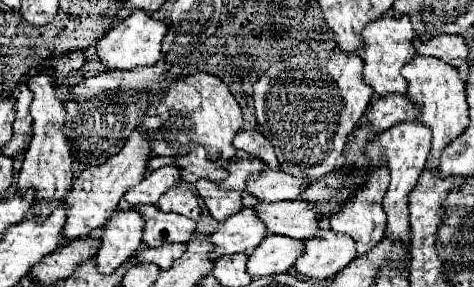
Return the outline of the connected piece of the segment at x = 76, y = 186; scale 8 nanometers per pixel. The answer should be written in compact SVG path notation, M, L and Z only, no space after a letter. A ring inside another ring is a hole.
M133 129L131 137L125 141L125 145L121 147L121 151L117 155L107 159L103 165L87 167L75 179L71 191L65 195L65 201L69 203L69 215L67 215L67 223L63 227L63 235L69 239L77 239L77 237L87 237L91 229L103 227L105 221L109 219L109 213L113 213L113 209L119 205L121 197L127 193L127 189L137 185L141 179L145 179L147 163L151 157L153 157L151 139L143 131Z

